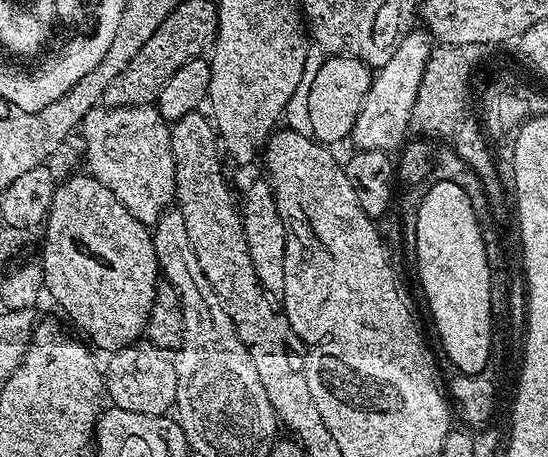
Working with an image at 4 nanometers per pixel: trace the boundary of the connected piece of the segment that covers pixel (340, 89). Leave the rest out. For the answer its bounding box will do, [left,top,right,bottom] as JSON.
[305,55,371,146]

